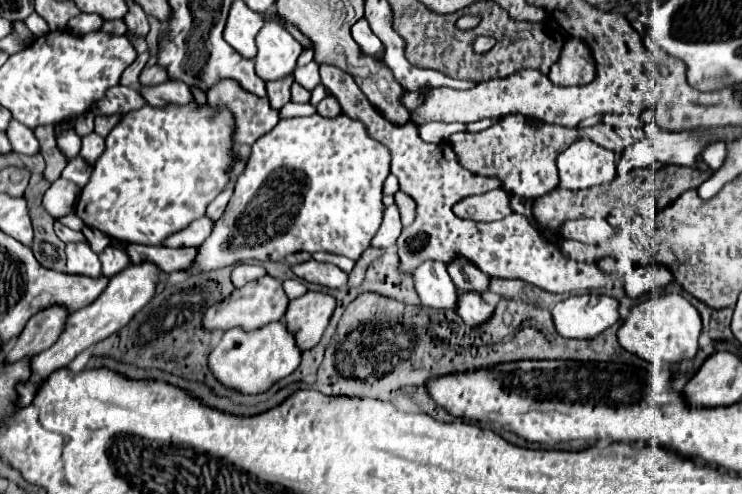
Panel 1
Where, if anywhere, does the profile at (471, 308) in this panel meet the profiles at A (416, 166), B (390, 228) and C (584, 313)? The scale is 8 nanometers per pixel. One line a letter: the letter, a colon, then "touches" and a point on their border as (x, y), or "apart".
A: touches (470, 289)
B: apart
C: apart

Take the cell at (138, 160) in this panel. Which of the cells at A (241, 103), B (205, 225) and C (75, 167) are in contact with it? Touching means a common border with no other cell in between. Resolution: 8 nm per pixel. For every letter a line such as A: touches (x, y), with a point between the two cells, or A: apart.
A: touches (232, 115)
B: touches (183, 229)
C: touches (88, 178)

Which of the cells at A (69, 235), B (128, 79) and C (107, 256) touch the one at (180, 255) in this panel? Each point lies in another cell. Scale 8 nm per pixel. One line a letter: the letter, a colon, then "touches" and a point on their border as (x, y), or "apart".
A: apart
B: apart
C: touches (127, 254)

